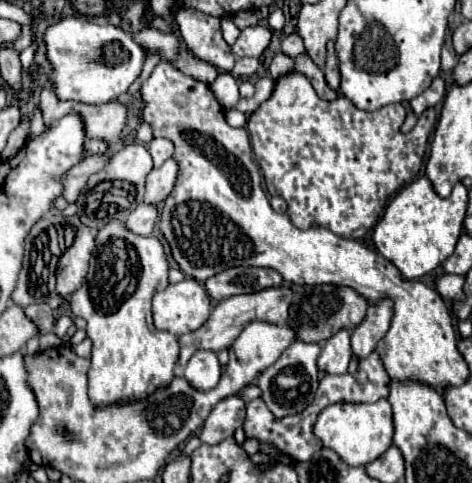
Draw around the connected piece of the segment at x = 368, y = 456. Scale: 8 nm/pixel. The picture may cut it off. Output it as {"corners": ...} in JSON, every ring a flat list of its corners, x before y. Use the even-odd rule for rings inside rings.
{"corners":[[381,398,373,404,349,404,337,402,329,404,313,426,313,434,323,442,323,446,331,448,345,460,349,466,365,466,379,458,393,442,393,418,391,404,387,398]]}

